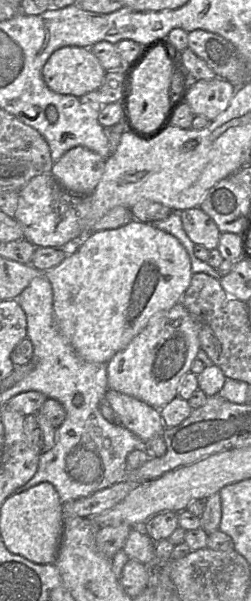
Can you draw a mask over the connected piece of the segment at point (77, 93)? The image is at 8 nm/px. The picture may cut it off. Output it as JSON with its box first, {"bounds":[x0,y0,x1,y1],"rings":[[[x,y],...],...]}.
{"bounds":[42,47,106,98],"rings":[[[63,47],[51,54],[42,68],[50,90],[77,98],[98,89],[106,71],[89,48]]]}

